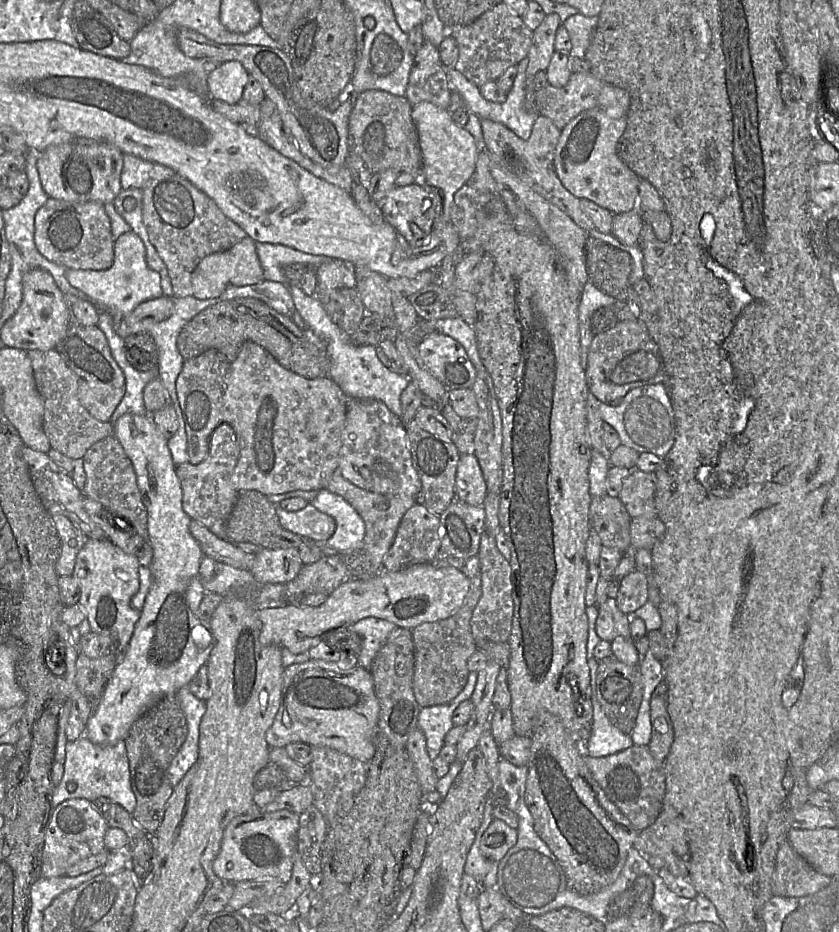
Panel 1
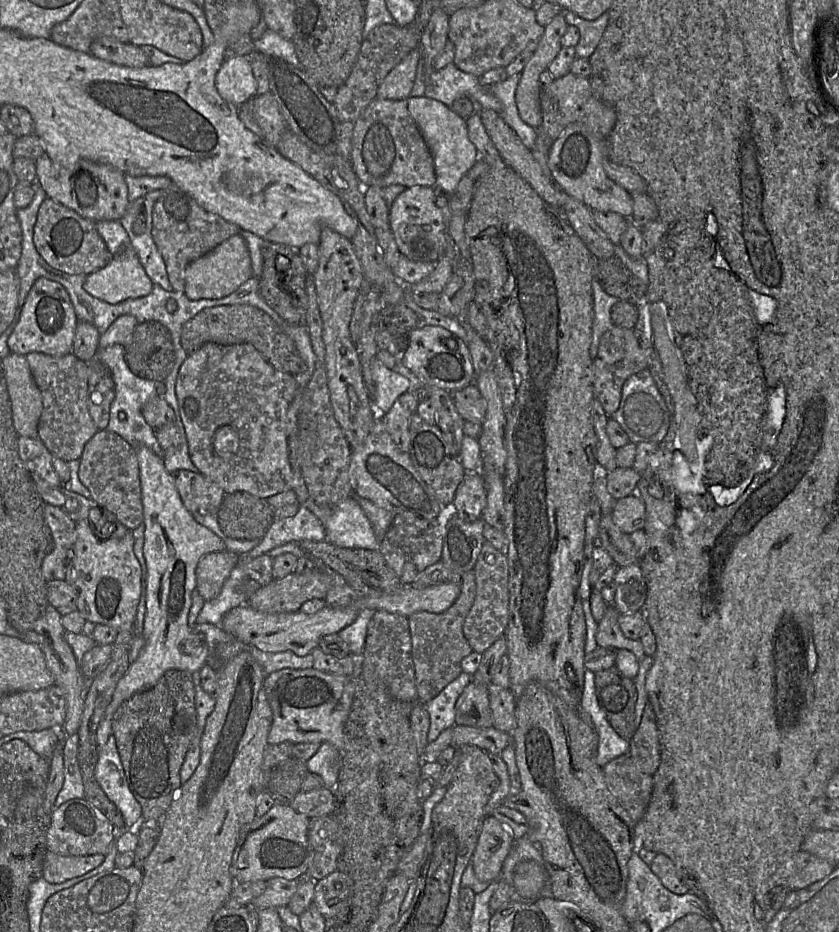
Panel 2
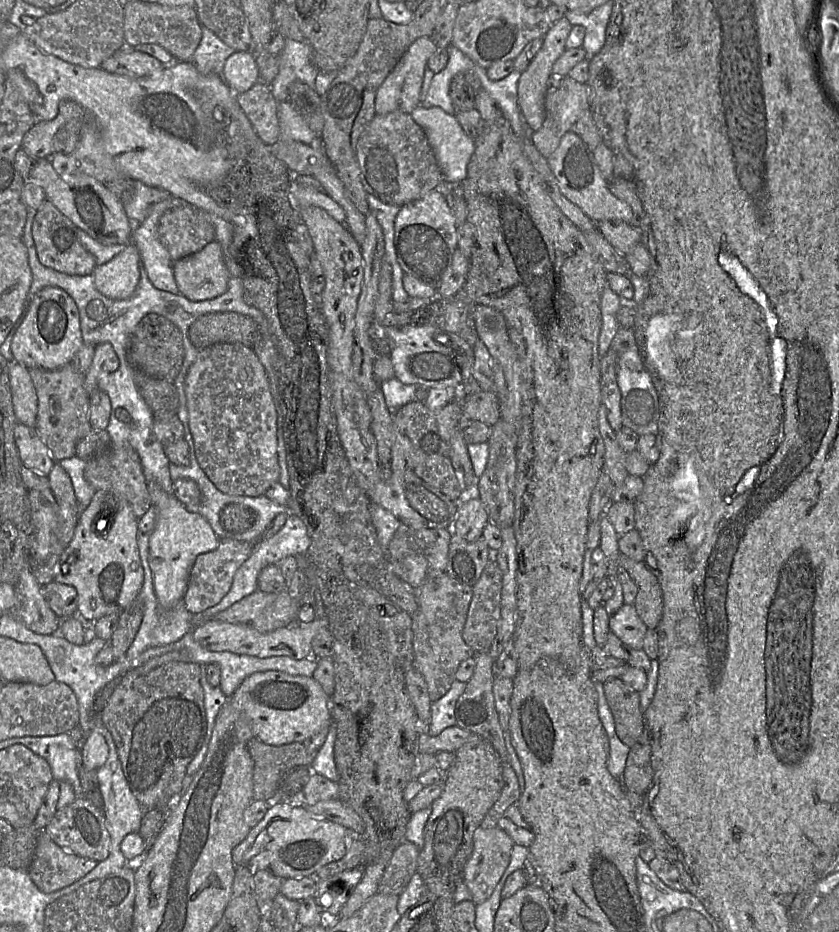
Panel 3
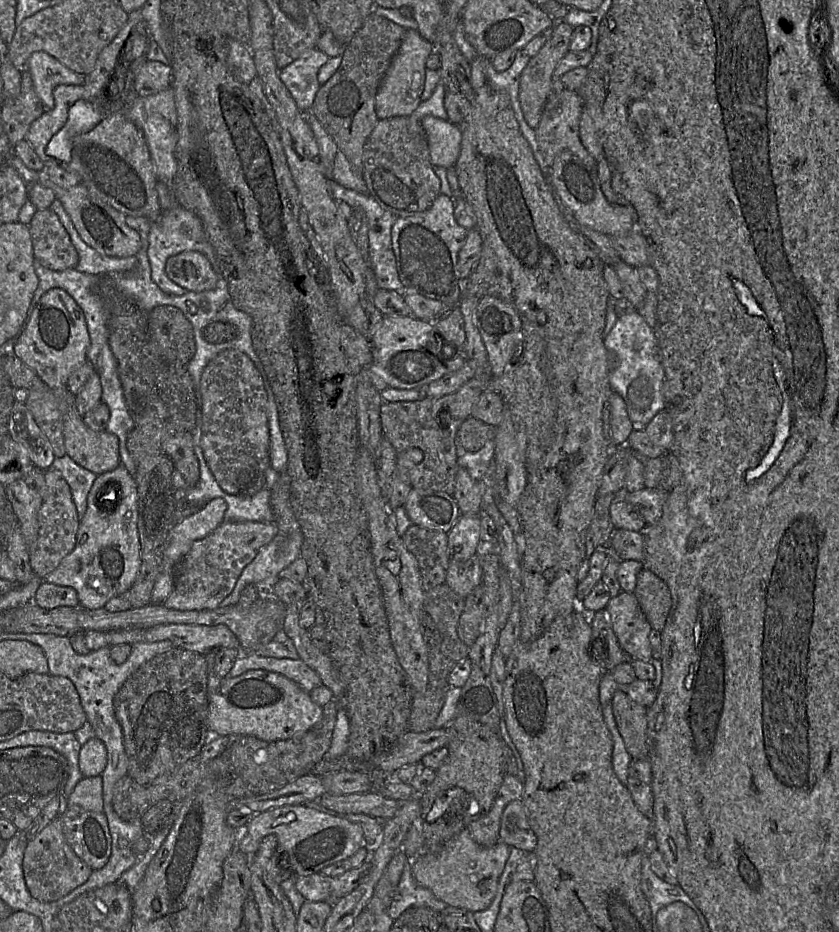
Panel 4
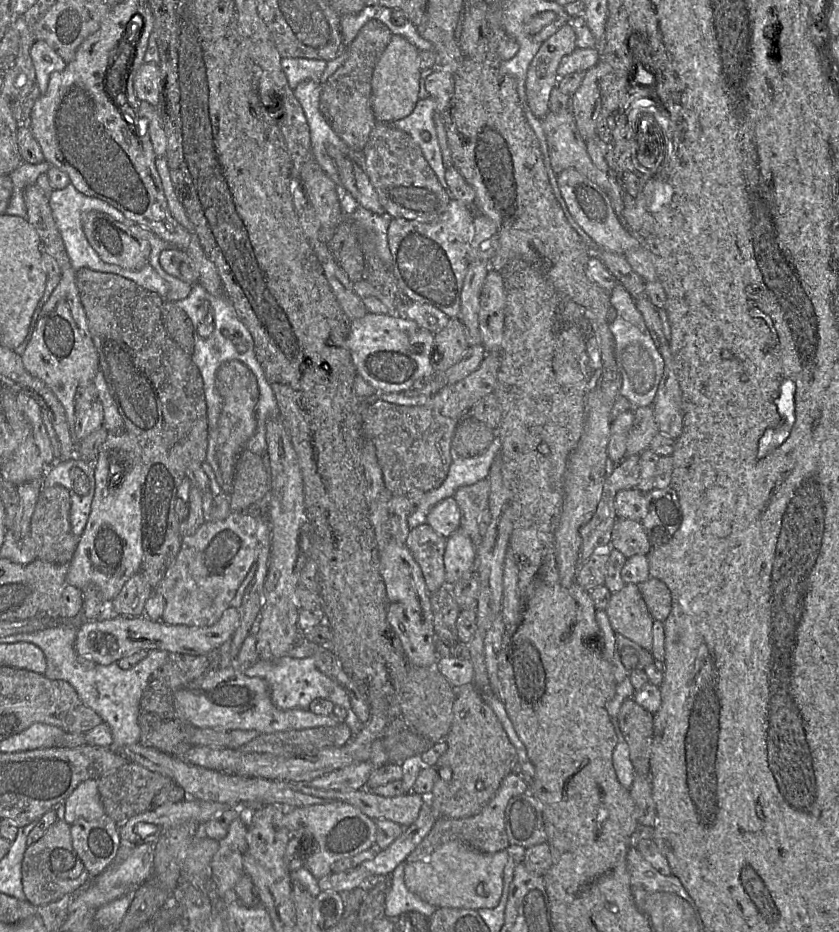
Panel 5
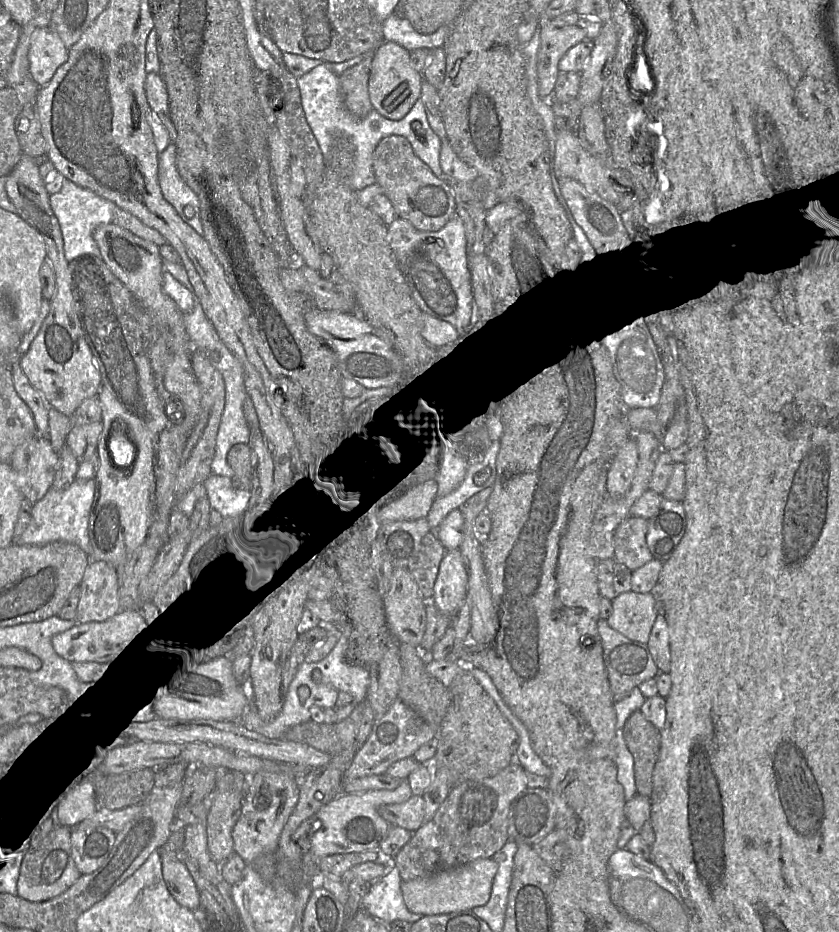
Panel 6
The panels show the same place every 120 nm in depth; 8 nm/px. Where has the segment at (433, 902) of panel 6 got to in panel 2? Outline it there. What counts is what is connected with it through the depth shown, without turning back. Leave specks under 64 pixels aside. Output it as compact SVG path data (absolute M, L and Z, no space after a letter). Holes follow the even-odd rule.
M486 815L471 863L481 882L492 882L501 874L503 863L515 840L509 829L493 815Z

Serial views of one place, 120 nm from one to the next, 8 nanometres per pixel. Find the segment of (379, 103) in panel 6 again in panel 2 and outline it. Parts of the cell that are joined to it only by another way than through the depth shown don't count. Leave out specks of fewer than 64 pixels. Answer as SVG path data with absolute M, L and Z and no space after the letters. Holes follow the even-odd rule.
M417 47L396 65L381 83L377 98L408 100L411 97L421 56L421 49Z

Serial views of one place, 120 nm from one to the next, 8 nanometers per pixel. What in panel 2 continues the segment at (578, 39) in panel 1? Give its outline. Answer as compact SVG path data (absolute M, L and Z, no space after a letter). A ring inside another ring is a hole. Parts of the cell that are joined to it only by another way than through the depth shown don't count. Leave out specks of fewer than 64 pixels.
M563 11L568 25L578 28L580 38L575 46L576 57L589 59L599 44L608 23L609 13L604 12L594 20L583 19L571 11Z

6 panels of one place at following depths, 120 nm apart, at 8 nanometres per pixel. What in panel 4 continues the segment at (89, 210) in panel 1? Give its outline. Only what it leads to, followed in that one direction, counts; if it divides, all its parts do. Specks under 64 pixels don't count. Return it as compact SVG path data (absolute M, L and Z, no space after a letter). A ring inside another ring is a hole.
M50 209L37 210L29 224L35 259L52 271L74 268L78 253L58 216Z

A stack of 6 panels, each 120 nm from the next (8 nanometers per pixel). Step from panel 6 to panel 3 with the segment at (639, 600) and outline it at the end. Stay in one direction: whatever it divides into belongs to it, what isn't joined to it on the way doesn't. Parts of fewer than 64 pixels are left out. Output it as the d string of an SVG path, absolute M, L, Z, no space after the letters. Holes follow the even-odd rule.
M623 604L610 616L610 631L633 649L643 649L648 627L640 618L634 604Z

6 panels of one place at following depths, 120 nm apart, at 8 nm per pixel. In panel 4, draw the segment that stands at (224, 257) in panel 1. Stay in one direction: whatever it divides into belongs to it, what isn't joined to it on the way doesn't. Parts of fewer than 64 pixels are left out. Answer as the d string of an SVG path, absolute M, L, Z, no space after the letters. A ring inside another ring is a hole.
M184 251L168 258L165 272L173 282L192 292L212 290L221 278L209 260L194 251Z

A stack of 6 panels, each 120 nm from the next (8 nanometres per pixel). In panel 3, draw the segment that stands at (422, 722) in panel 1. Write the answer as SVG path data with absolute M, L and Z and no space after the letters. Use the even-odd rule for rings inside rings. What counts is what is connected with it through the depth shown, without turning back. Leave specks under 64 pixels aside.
M455 680L448 692L431 704L431 717L425 731L437 736L444 729L456 725L455 707L466 688L465 682Z

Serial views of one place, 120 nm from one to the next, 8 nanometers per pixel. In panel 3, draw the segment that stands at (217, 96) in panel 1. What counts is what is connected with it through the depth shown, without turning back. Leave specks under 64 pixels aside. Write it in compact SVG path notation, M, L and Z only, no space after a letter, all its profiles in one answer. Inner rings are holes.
M235 52L227 58L223 69L223 80L236 94L241 94L259 82L255 55Z

